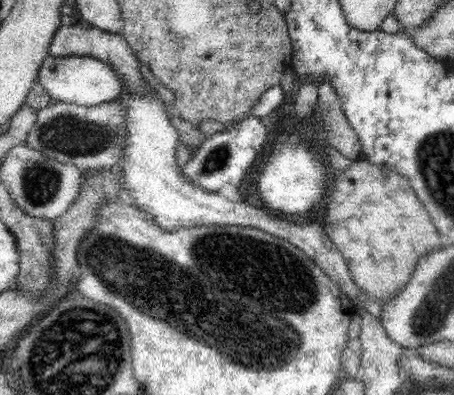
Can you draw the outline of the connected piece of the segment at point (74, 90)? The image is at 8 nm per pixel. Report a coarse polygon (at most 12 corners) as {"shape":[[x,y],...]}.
{"shape":[[48,55],[35,81],[49,98],[82,107],[125,90],[109,64]]}

